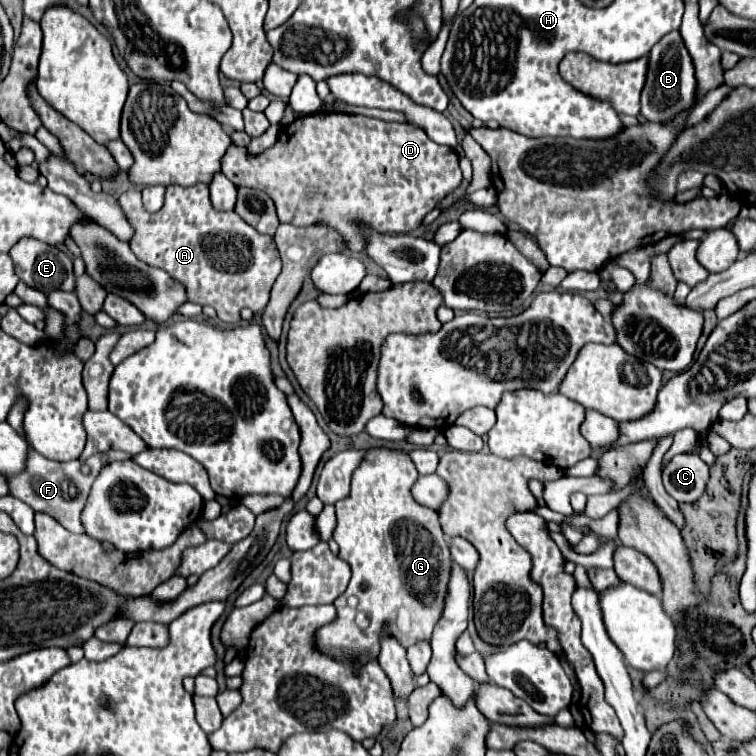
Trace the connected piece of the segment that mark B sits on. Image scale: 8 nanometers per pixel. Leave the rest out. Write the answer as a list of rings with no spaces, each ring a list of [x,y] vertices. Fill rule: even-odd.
[[[672,30],[664,38],[660,38],[648,54],[648,72],[640,98],[640,114],[650,122],[666,122],[670,120],[670,108],[688,108],[694,102],[694,90],[694,64],[680,32]]]

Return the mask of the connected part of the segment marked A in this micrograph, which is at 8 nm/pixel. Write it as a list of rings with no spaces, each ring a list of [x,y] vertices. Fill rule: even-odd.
[[[194,184],[188,188],[168,186],[164,204],[154,214],[144,210],[140,196],[130,196],[122,200],[122,208],[136,230],[134,240],[130,242],[132,252],[146,264],[154,268],[162,268],[172,278],[180,280],[186,286],[190,302],[200,306],[212,306],[218,312],[218,318],[226,324],[238,324],[242,308],[250,308],[252,312],[260,312],[266,308],[270,300],[272,284],[278,278],[278,272],[282,272],[282,262],[274,238],[256,232],[234,210],[228,212],[216,210],[208,196],[208,184]]]

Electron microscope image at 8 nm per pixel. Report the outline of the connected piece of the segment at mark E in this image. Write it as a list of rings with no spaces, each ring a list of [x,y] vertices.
[[[22,238],[10,248],[18,278],[40,292],[74,290],[72,260],[60,248],[36,238]]]

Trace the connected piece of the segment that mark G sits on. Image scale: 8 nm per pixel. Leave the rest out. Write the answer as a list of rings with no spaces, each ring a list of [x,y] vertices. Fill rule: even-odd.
[[[374,448],[368,452],[366,460],[362,460],[358,472],[354,472],[350,496],[336,504],[338,526],[334,530],[334,540],[340,546],[338,556],[352,568],[352,580],[346,592],[334,600],[336,618],[316,630],[316,648],[338,662],[352,664],[354,672],[378,658],[382,632],[394,636],[404,648],[422,640],[430,642],[432,630],[444,610],[452,556],[436,512],[412,498],[410,490],[416,480],[418,470],[406,452]],[[402,538],[416,538],[416,546],[404,546],[408,542]]]

